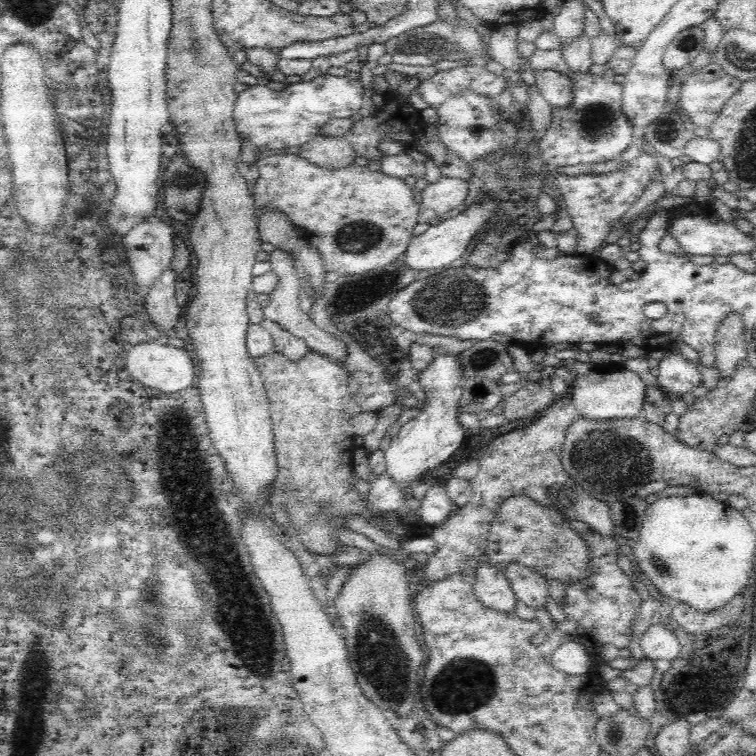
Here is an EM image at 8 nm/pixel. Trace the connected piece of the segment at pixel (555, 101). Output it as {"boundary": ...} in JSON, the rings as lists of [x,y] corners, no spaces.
{"boundary":[[[540,70],[534,72],[535,87],[541,95],[558,111],[569,110],[573,105],[576,93],[574,93],[574,81],[570,76],[556,70]]]}

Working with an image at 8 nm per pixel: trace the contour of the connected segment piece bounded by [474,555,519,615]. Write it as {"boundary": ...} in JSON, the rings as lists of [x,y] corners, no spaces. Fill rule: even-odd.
{"boundary":[[[487,556],[479,557],[477,576],[475,577],[475,596],[486,609],[516,615],[518,598],[508,577],[487,564]]]}

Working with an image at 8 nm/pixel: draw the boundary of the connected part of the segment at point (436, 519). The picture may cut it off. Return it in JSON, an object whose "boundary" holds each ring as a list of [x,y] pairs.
{"boundary":[[[445,486],[430,487],[422,500],[422,507],[417,512],[419,518],[428,524],[442,524],[454,511],[455,504],[450,499]]]}

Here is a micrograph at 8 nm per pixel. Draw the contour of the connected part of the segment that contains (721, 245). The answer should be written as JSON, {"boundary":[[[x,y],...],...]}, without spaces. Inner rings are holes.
{"boundary":[[[696,201],[678,205],[671,210],[667,222],[666,233],[670,234],[688,254],[694,256],[733,255],[736,252],[751,252],[755,246],[749,235],[742,233],[734,225],[726,223],[710,206],[704,206]]]}

